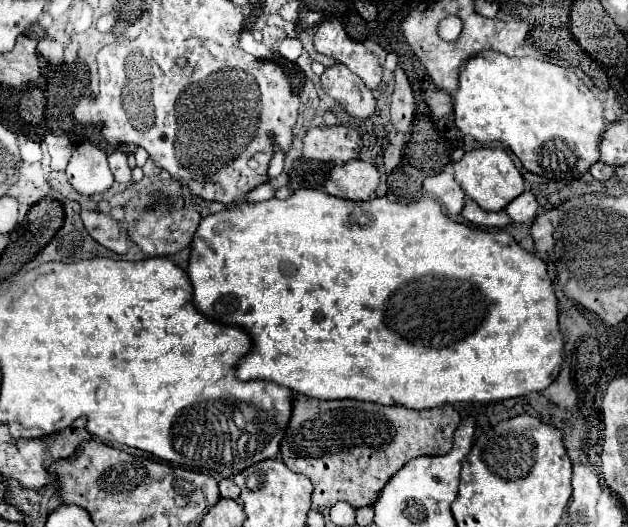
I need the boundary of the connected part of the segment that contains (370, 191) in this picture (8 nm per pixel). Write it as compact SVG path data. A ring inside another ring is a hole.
M351 159L343 165L335 165L325 183L329 195L337 195L353 201L367 201L375 195L379 185L379 171L373 163Z

